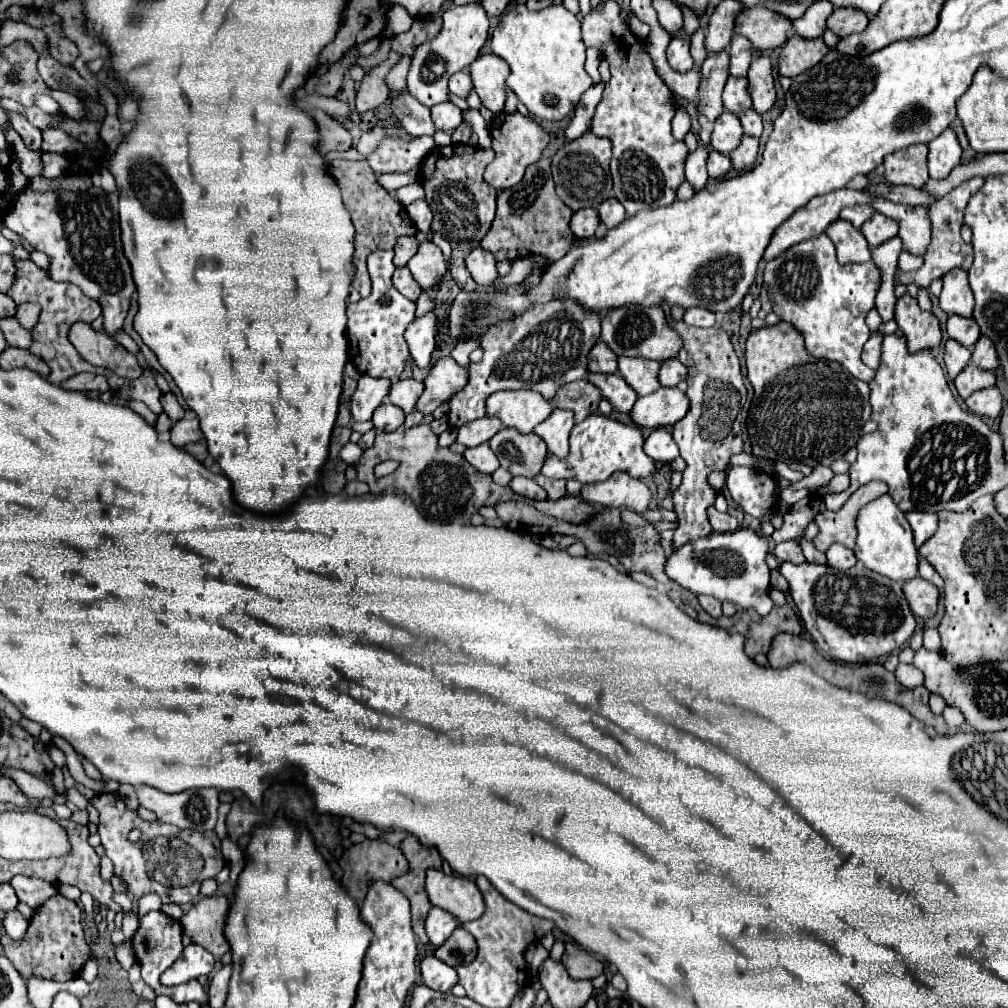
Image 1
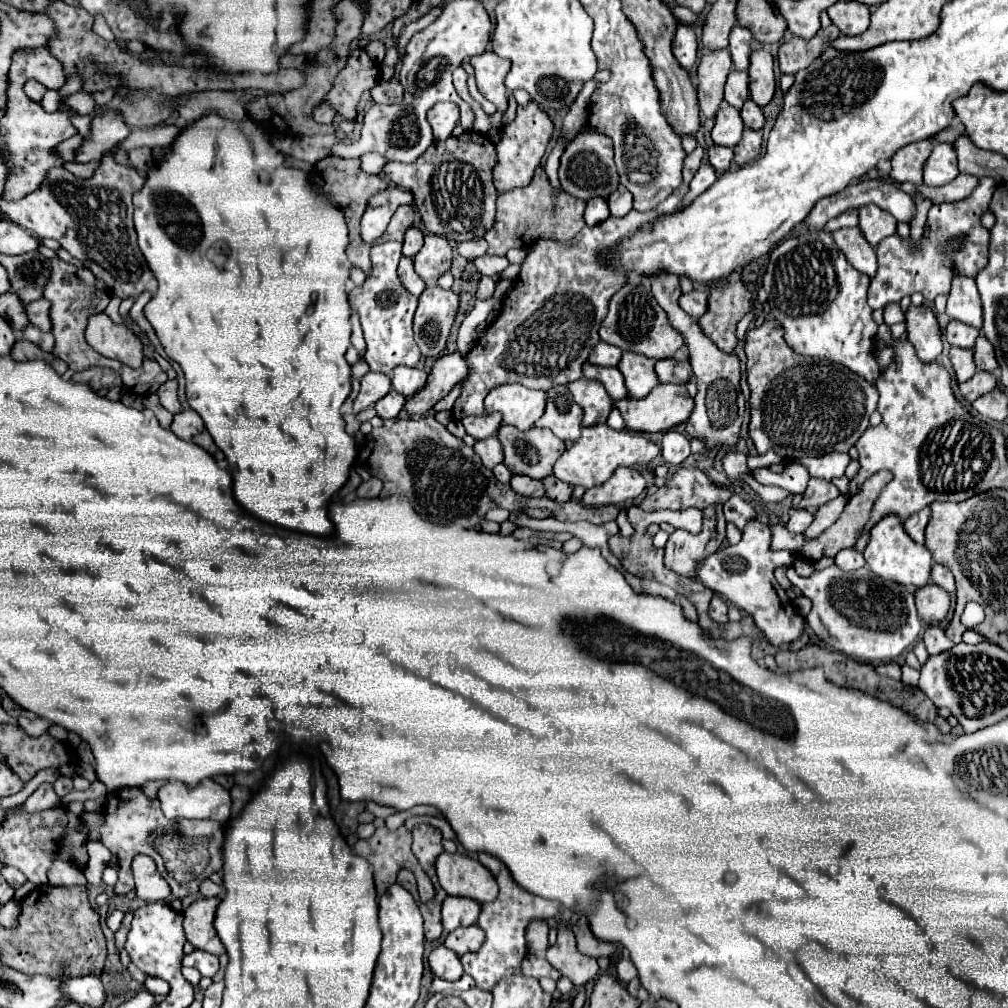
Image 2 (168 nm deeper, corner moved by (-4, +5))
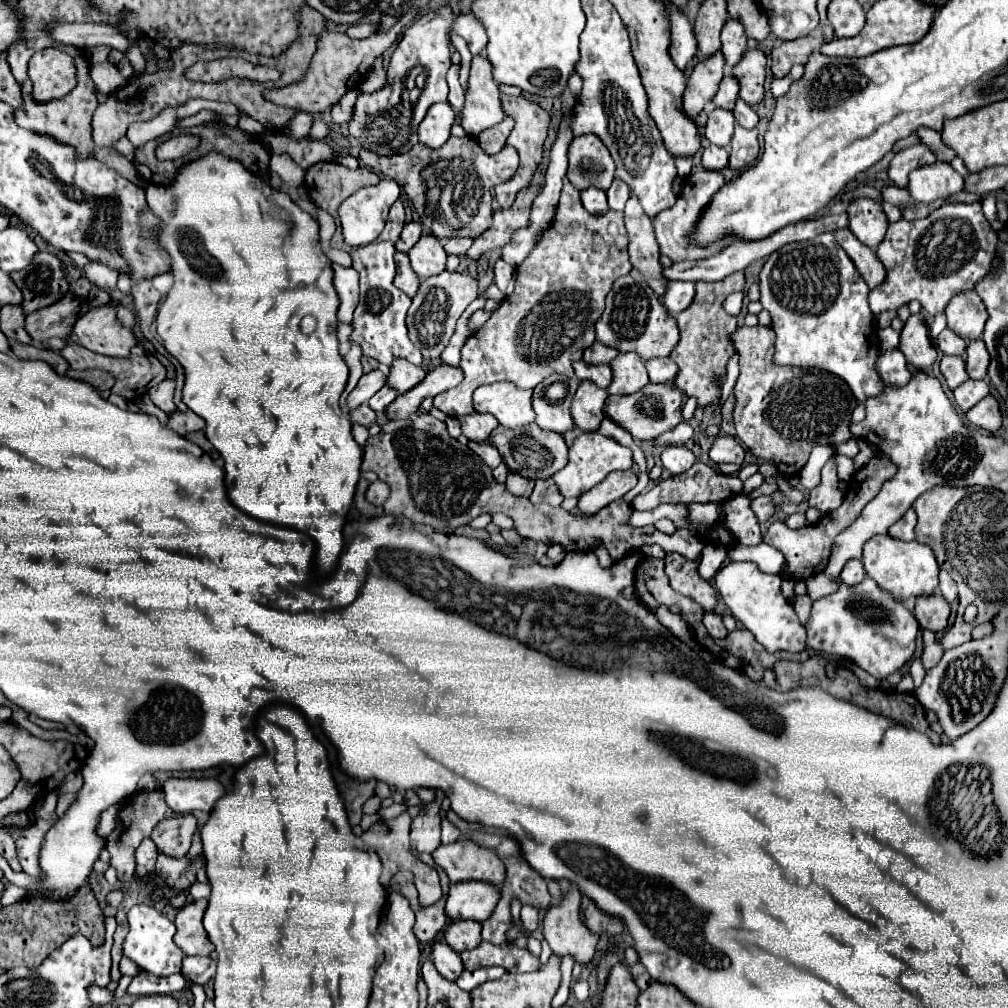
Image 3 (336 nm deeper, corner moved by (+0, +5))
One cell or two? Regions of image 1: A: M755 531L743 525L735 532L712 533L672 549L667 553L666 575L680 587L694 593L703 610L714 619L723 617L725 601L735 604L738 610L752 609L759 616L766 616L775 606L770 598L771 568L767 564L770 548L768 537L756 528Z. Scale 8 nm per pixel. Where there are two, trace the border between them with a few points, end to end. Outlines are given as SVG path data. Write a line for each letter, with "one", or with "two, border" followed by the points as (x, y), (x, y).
A: two, border (696, 596), (698, 594), (712, 595), (722, 603)

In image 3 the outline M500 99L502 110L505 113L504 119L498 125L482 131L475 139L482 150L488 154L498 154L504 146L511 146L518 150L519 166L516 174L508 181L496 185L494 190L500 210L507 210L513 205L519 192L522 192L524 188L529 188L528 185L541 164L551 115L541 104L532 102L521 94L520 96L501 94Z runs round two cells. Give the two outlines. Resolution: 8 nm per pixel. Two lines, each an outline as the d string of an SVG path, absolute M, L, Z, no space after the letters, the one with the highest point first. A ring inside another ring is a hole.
M501 94L500 99L505 116L512 117L515 121L515 125L508 136L506 146L514 147L518 150L519 154L519 166L516 174L508 181L496 185L494 190L496 201L500 205L500 210L507 210L513 205L519 192L522 192L524 188L529 188L528 185L541 164L542 152L545 148L544 141L546 141L548 135L551 115L545 111L541 104L532 102L524 98L521 94L520 96Z
M504 116L501 123L485 129L475 139L485 153L498 154L506 146L508 136L514 125L515 121L512 117Z

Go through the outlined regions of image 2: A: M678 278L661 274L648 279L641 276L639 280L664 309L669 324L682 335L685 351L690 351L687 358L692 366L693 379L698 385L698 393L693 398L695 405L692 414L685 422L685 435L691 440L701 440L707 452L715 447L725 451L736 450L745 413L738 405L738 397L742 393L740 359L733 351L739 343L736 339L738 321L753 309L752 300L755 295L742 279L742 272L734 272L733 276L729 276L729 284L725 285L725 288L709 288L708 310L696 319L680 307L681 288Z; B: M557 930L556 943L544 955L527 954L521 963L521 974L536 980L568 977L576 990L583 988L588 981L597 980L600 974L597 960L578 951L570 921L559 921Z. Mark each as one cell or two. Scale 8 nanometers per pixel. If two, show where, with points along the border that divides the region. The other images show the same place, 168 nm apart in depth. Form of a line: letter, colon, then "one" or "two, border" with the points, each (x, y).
A: two, border (698, 319), (699, 326), (720, 349), (732, 352)
B: two, border (544, 955), (543, 957), (561, 976)

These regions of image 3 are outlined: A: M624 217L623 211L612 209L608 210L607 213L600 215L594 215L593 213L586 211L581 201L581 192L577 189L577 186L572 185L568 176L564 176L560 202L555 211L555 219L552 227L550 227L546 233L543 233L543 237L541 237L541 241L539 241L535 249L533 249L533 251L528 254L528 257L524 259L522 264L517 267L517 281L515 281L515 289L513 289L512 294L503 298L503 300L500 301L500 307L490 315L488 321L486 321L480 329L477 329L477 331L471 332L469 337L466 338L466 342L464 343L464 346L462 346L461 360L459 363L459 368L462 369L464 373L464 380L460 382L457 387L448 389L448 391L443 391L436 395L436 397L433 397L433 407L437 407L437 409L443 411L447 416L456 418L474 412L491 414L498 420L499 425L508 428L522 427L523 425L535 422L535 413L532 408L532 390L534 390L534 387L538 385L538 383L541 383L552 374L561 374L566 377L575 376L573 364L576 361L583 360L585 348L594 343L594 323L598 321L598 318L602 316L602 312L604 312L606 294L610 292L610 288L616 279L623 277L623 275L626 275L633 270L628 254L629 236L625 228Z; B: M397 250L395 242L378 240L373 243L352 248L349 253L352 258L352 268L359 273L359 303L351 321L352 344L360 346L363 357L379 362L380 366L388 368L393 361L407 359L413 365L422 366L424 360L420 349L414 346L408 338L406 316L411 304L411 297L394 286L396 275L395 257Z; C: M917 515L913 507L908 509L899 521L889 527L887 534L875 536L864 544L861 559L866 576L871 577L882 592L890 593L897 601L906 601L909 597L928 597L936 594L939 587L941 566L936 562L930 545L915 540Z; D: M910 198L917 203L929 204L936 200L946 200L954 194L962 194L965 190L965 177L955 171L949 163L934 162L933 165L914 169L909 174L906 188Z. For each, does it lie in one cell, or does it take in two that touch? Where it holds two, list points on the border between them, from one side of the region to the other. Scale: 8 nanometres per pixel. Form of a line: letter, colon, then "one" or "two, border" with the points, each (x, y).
A: two, border (531, 390), (519, 388), (505, 380), (484, 383), (472, 394), (472, 404), (475, 411)
B: one
C: two, border (887, 534), (901, 540), (914, 540)
D: one

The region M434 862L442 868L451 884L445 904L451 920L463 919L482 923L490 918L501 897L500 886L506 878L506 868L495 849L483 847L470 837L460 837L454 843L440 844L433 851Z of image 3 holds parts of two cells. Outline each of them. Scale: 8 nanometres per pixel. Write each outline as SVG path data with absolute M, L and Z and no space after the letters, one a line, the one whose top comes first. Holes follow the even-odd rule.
M460 837L448 845L440 844L433 851L433 858L451 883L483 881L501 886L506 878L506 868L498 852L483 847L470 837Z
M461 881L449 885L445 904L451 920L463 919L482 923L490 918L501 897L500 886L483 881Z

